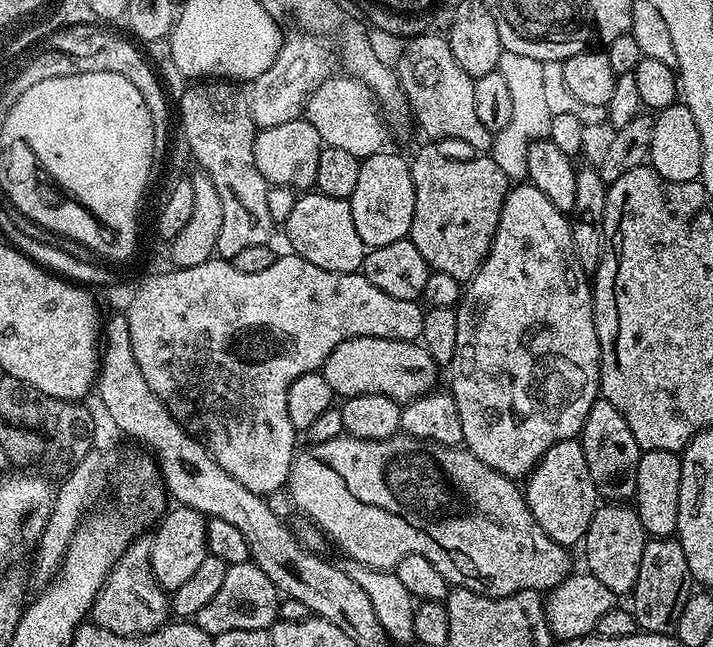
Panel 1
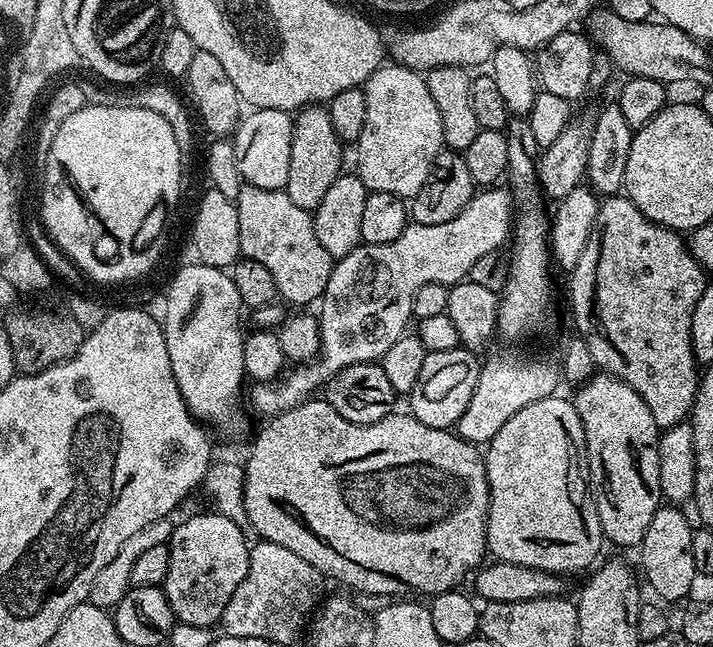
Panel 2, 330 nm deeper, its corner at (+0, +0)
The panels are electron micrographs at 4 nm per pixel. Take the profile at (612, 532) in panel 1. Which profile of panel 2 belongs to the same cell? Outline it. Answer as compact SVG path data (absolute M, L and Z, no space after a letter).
M607 374L594 375L585 384L579 385L575 389L575 392L574 403L578 410L578 418L584 424L584 441L588 447L588 475L594 489L596 509L598 510L600 525L604 531L604 539L609 545L617 544L620 548L635 549L642 542L642 538L646 538L646 529L650 527L650 521L654 519L656 511L662 507L662 497L660 495L660 459L658 458L658 450L656 449L660 445L662 429L654 422L654 414L650 414L650 406L646 406L646 402L642 402L640 395L630 386L626 386L626 382L622 382L617 376Z

